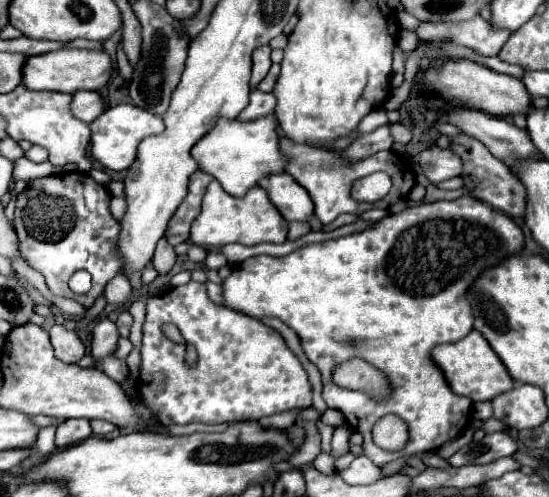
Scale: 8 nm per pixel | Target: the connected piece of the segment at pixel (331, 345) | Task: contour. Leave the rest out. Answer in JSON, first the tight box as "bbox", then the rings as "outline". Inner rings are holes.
{"bbox":[221,195,523,467],"outline":[[[463,195],[453,201],[435,201],[411,207],[397,215],[387,215],[365,231],[323,243],[311,243],[285,257],[251,257],[233,267],[233,273],[221,283],[223,303],[225,307],[251,317],[277,317],[299,335],[303,353],[321,373],[327,407],[339,409],[345,415],[347,423],[363,435],[365,455],[375,465],[383,467],[403,455],[435,451],[467,429],[473,401],[459,397],[449,389],[443,373],[431,361],[431,349],[441,343],[459,341],[471,331],[473,315],[465,297],[467,287],[481,271],[503,261],[511,253],[521,251],[521,247],[523,231],[511,217],[501,215],[471,195]],[[351,357],[361,357],[371,365],[375,363],[377,369],[387,373],[393,385],[391,399],[373,401],[361,391],[343,389],[331,381],[331,369]],[[387,413],[401,417],[409,425],[409,441],[399,453],[383,451],[381,447],[375,447],[371,439],[375,421]]]}

